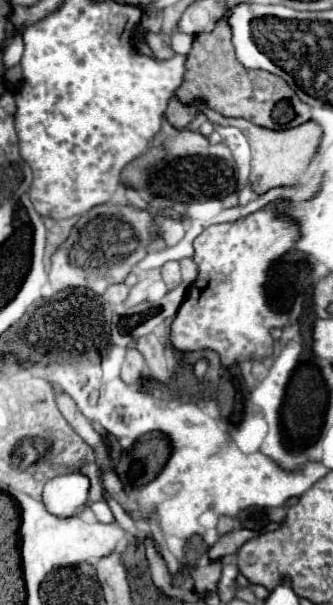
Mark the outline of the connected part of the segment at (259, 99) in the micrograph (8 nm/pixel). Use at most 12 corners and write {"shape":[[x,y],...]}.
{"shape":[[220,21],[186,57],[178,93],[196,93],[224,117],[278,129],[288,99],[294,123],[310,119],[288,83],[238,63]]}

